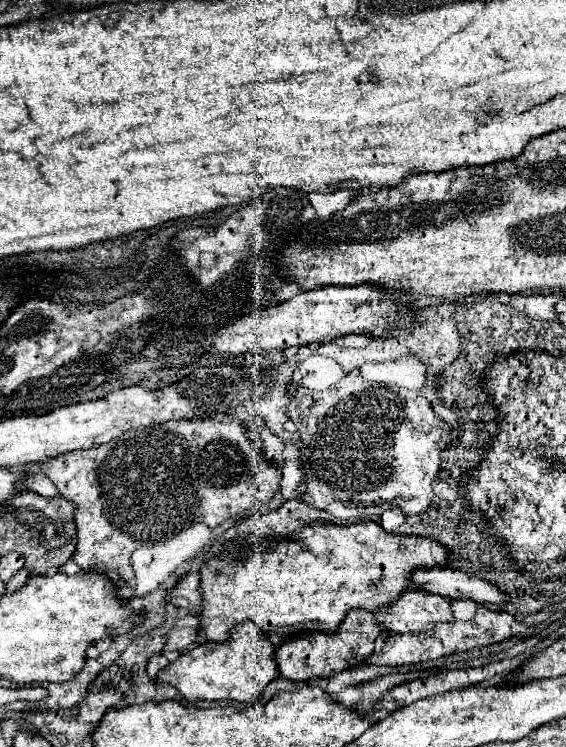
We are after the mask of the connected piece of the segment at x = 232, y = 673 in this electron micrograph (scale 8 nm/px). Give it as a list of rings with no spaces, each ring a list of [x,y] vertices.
[[[244,622],[232,630],[230,640],[222,644],[204,642],[186,654],[180,654],[180,658],[176,662],[170,662],[156,680],[174,686],[186,700],[252,702],[274,678],[278,678],[278,668],[270,640],[260,632],[256,624]]]

